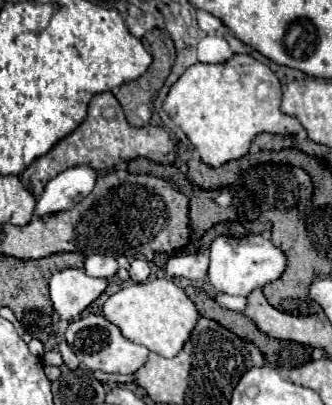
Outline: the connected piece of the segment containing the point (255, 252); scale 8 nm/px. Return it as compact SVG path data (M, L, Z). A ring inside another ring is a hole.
M221 235L211 243L209 251L209 281L219 293L227 295L249 295L255 287L265 287L267 283L277 281L287 267L285 253L261 235L247 235L243 239Z

